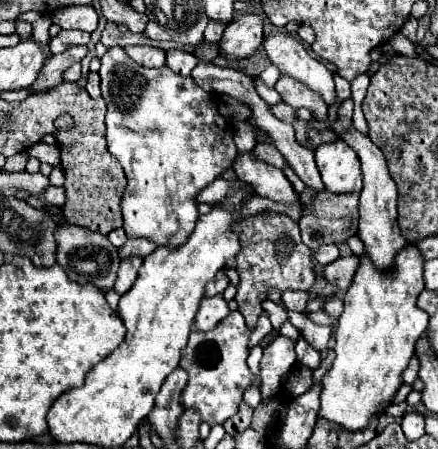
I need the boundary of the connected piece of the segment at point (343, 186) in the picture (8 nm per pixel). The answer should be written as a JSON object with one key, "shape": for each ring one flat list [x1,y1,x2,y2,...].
{"shape":[[342,139,318,145,314,155,324,187,328,191,332,193,362,191,362,173,358,155]]}

